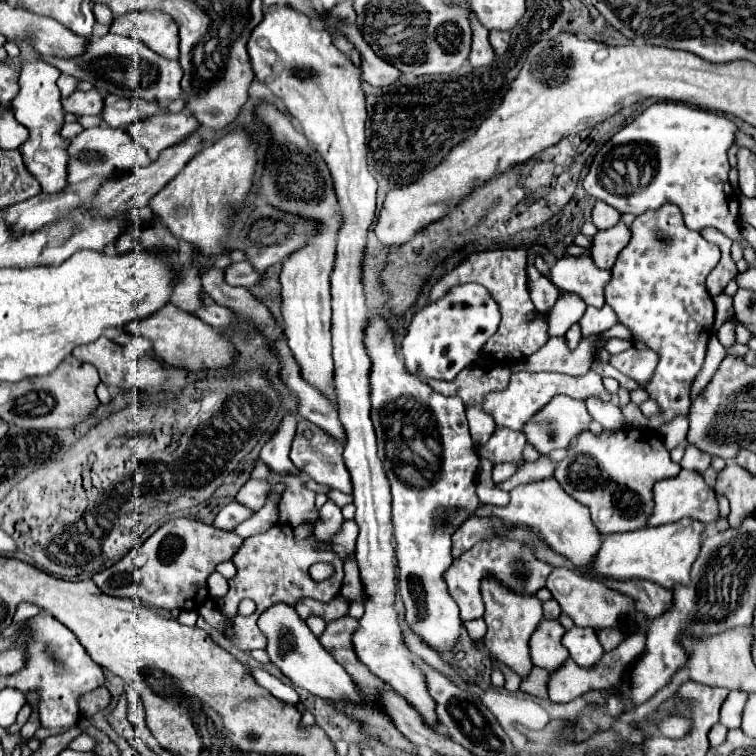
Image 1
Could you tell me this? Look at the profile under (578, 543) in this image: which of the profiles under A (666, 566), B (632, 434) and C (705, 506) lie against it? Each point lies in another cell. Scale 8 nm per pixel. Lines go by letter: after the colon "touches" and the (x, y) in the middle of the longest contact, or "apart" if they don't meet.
A: touches (596, 554)
B: touches (580, 503)
C: apart

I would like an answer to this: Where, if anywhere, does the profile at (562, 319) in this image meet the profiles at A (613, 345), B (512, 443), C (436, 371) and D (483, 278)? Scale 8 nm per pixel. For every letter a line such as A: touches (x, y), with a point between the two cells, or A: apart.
A: apart
B: apart
C: apart
D: touches (546, 328)

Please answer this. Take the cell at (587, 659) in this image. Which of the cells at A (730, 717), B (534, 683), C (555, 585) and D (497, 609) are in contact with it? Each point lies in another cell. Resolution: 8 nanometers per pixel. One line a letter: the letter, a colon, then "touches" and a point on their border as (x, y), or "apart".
A: apart
B: apart
C: touches (586, 626)
D: apart

